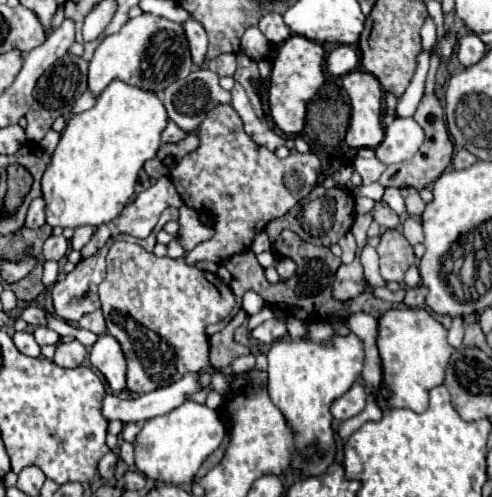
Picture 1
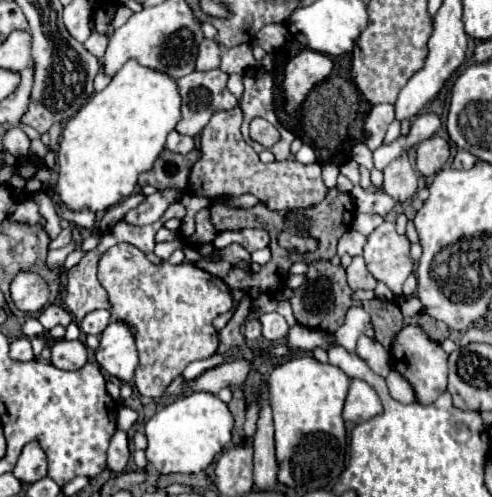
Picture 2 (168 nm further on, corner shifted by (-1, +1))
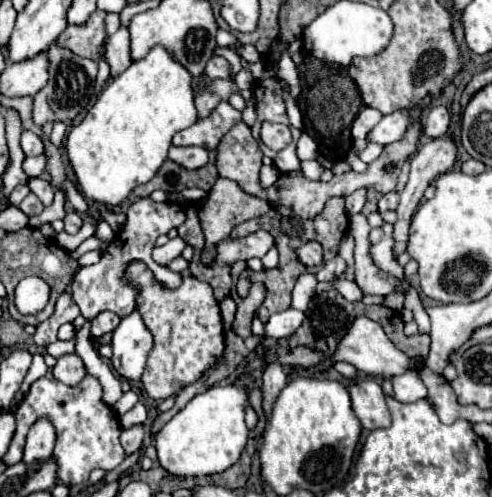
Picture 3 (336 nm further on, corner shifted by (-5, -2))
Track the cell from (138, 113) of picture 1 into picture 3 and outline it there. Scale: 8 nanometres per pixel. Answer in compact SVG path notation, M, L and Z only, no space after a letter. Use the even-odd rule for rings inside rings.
M154 47L144 59L134 61L122 75L108 81L108 87L98 95L86 117L72 127L66 141L68 161L76 173L78 189L86 199L104 203L108 207L120 205L128 199L134 187L148 183L156 175L156 171L168 157L174 133L190 127L190 123L194 123L196 119L190 83L192 75L180 63L174 63L174 59L170 59L170 55L162 51L162 47Z

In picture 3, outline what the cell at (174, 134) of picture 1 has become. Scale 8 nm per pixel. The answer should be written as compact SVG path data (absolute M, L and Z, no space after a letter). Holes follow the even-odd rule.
M172 145L168 157L186 169L198 169L208 163L208 151L204 147L174 147Z

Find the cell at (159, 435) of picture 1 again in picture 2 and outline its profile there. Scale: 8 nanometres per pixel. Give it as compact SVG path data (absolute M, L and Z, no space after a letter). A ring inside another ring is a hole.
M192 392L190 396L182 396L166 404L146 422L146 458L160 474L202 472L232 440L232 426L232 412L216 394Z

